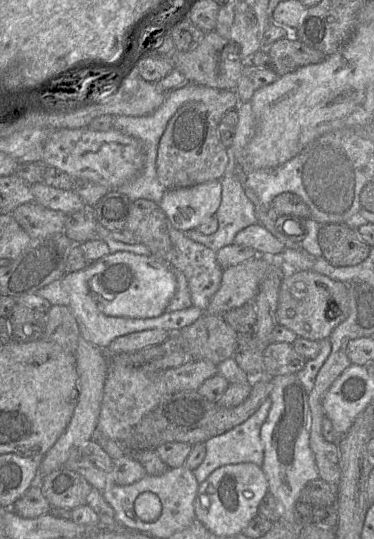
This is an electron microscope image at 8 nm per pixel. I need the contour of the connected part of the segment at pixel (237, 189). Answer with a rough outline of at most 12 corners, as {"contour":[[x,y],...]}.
{"contour":[[231,155],[220,182],[217,231],[184,232],[215,252],[259,222]]}

